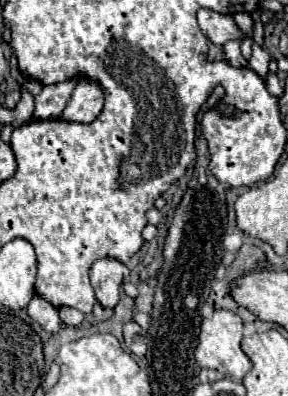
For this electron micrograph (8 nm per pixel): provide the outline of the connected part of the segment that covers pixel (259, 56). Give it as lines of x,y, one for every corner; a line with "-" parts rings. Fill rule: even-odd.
254,43
252,46
252,56
248,62
248,67
258,73
263,80
266,79
269,71
270,55
261,46

